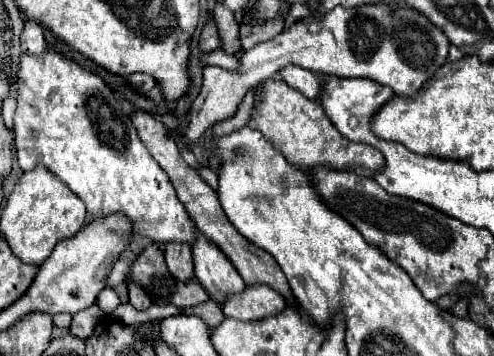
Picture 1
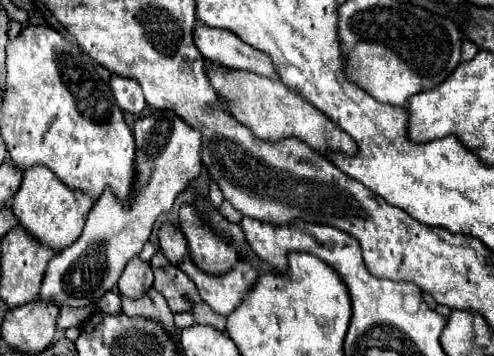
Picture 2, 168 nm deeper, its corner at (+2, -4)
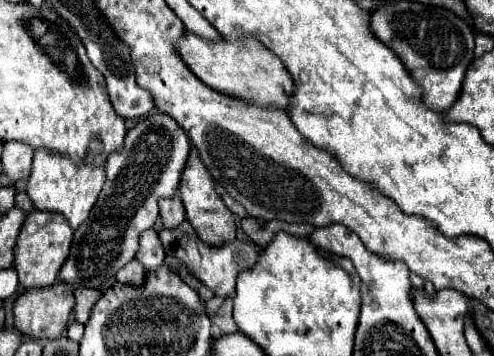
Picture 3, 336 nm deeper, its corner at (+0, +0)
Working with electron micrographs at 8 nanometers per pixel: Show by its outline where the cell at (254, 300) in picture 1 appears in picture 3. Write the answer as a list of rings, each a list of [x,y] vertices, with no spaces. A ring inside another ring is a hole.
[[[185,220],[179,228],[175,230],[161,230],[159,232],[159,240],[165,248],[165,254],[171,254],[175,258],[179,258],[193,276],[197,276],[215,296],[221,296],[221,298],[229,298],[233,296],[235,292],[235,278],[239,272],[255,266],[259,254],[257,250],[247,244],[247,242],[241,242],[241,240],[235,240],[235,242],[229,242],[229,244],[223,244],[219,248],[211,248],[207,244],[203,244],[195,230],[191,228],[191,224]]]

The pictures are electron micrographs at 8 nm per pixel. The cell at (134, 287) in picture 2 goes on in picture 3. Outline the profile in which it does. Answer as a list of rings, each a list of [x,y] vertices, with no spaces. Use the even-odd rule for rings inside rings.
[[[149,228],[141,234],[139,238],[139,252],[135,256],[147,270],[155,270],[163,264],[163,258],[165,258],[165,252],[163,252],[163,246],[157,238],[157,230],[155,228]]]

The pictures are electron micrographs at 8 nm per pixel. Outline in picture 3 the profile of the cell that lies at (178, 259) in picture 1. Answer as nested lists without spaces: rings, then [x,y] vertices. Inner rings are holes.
[[[179,196],[159,200],[159,210],[161,210],[163,228],[167,228],[167,230],[183,224],[183,220],[185,220],[185,208],[183,208]]]

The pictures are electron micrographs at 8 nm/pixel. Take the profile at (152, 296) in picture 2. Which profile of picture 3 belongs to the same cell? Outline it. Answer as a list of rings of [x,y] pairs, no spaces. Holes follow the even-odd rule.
[[[131,260],[129,264],[125,264],[119,272],[117,272],[117,282],[121,284],[131,284],[133,288],[139,288],[145,284],[145,274],[147,270],[143,268],[143,264],[139,264],[137,260]]]

